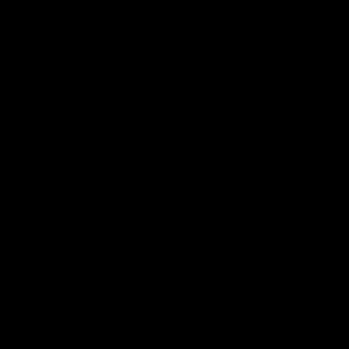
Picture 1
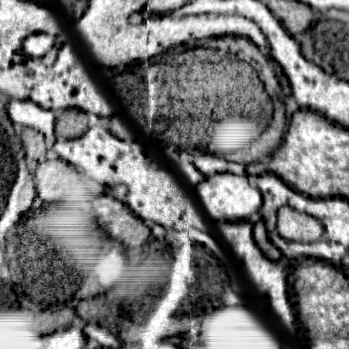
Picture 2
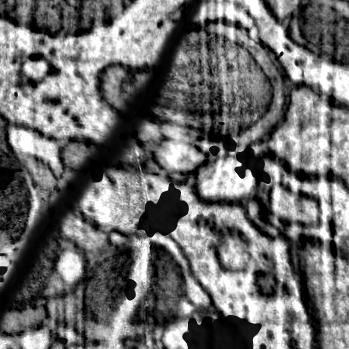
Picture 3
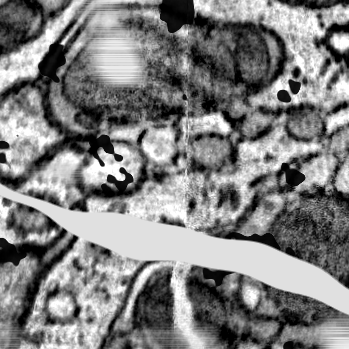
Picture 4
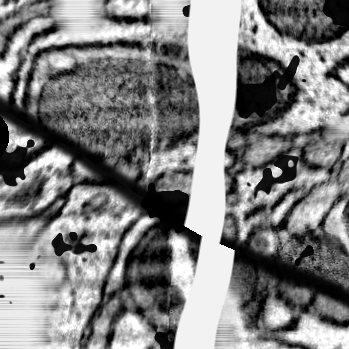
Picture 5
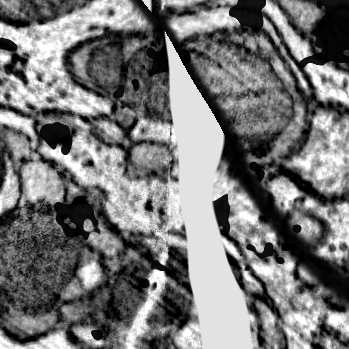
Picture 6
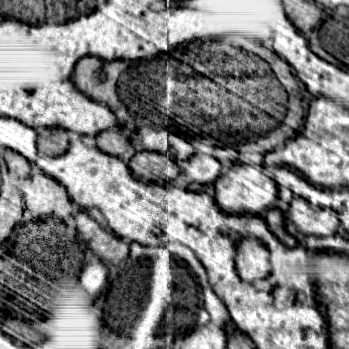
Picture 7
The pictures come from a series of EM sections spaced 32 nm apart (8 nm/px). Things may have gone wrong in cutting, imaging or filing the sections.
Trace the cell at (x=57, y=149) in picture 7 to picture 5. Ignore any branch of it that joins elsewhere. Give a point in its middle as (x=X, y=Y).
(x=325, y=147)

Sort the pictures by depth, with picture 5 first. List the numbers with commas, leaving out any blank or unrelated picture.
5, 4, 6, 2, 3, 7

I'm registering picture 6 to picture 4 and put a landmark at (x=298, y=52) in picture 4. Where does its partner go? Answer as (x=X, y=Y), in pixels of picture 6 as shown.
(x=47, y=64)

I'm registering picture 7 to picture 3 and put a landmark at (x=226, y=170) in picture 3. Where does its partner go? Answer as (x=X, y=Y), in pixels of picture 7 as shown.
(x=242, y=178)

